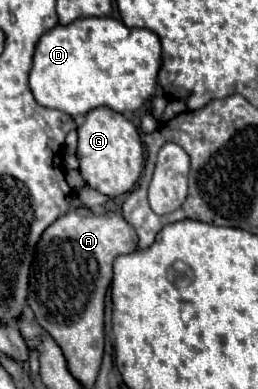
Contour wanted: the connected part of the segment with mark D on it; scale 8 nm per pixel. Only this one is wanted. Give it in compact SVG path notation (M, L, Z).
M82 17L68 25L56 25L36 43L30 69L30 89L42 107L64 111L72 117L86 115L94 107L110 107L118 113L140 109L156 89L160 69L160 39L148 29L130 29L112 17Z

